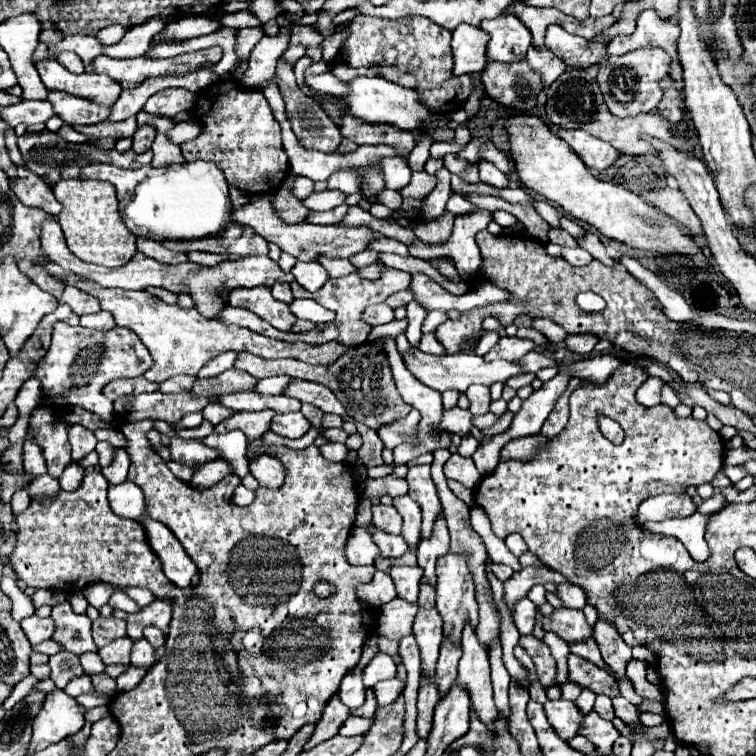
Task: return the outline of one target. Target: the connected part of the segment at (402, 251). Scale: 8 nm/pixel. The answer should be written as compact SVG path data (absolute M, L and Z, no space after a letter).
M382 234L376 236L376 240L370 244L372 250L376 252L394 252L394 254L400 254L400 256L410 256L408 254L408 246L400 244L398 240L392 240L392 238L386 238Z

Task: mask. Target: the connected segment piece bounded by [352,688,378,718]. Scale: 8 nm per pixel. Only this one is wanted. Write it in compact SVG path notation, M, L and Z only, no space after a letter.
M368 688L368 692L366 692L366 702L364 702L364 706L362 706L362 708L358 708L358 710L352 710L352 714L354 714L354 716L362 716L362 718L372 718L372 716L376 714L376 708L378 708L376 696L374 696L372 688Z

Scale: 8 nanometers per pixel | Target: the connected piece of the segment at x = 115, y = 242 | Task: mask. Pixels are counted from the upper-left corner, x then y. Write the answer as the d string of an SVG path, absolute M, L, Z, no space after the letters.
M68 178L58 180L54 184L54 196L62 204L64 212L56 216L58 224L62 226L68 250L84 262L102 264L108 268L116 268L126 264L136 252L136 236L124 226L120 212L116 190L110 182L100 180L82 180L82 178Z

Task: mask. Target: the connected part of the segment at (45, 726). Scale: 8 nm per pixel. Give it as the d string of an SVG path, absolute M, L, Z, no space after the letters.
M60 688L48 694L40 714L34 718L30 754L76 734L84 726L84 712L86 710Z

